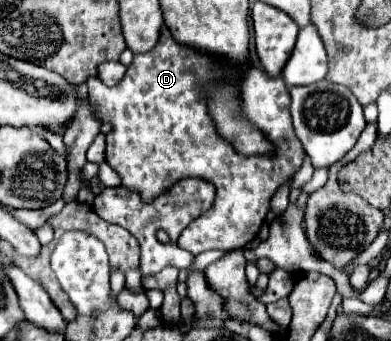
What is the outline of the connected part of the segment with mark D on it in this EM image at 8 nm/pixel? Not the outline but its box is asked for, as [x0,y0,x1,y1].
[88,29,306,255]

